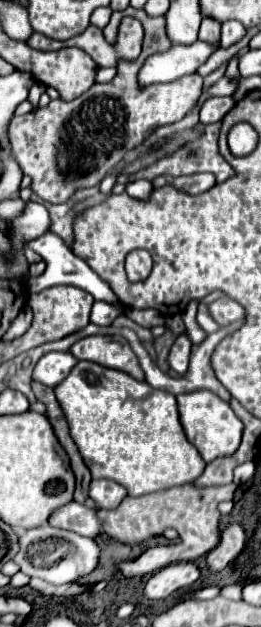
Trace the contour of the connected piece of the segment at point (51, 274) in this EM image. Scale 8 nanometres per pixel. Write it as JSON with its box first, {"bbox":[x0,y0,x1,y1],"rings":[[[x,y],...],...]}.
{"bbox":[26,231,118,303],"rings":[[[52,231],[48,235],[42,235],[38,237],[36,241],[26,241],[26,247],[30,247],[32,251],[36,251],[42,261],[46,263],[46,271],[40,275],[40,277],[34,277],[32,281],[28,281],[28,289],[30,293],[40,293],[42,289],[46,287],[54,287],[54,285],[74,285],[74,287],[80,287],[84,291],[88,291],[96,301],[110,301],[110,303],[118,303],[116,295],[112,293],[110,285],[106,281],[102,281],[90,267],[84,259],[76,257],[74,253],[70,253],[70,249],[62,243],[60,237],[56,237]]]}

